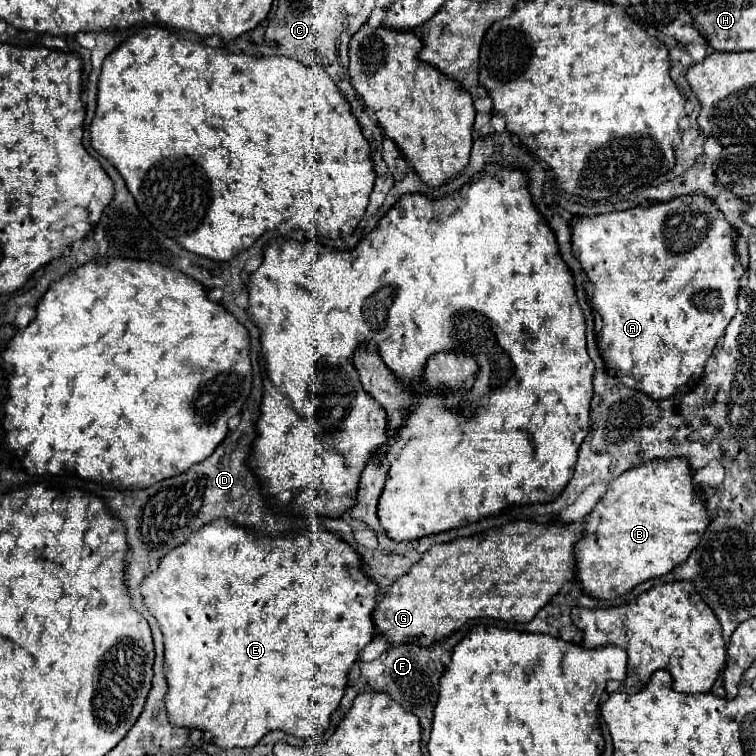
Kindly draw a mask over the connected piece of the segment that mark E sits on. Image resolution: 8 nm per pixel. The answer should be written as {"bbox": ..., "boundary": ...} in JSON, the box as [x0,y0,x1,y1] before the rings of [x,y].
{"bbox":[141,518,379,748],"boundary":[[[219,518],[195,530],[195,534],[191,534],[189,540],[183,542],[179,548],[167,552],[161,558],[159,568],[141,582],[141,594],[145,598],[147,608],[157,618],[161,632],[165,636],[165,676],[169,684],[167,714],[171,716],[171,722],[187,728],[201,728],[211,734],[211,740],[217,746],[235,748],[235,746],[255,746],[269,730],[275,728],[291,732],[301,738],[319,736],[329,728],[329,718],[343,698],[347,674],[353,668],[355,660],[359,658],[359,652],[371,642],[375,634],[373,610],[377,606],[379,584],[365,574],[361,554],[335,532],[311,530],[311,532],[289,532],[285,536],[269,538],[261,530],[253,530],[247,526],[233,524],[227,518]]]}

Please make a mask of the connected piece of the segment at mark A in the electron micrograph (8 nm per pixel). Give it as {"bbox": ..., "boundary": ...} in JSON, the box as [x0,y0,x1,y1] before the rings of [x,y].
{"bbox":[573,192,747,400],"boundary":[[[697,192],[623,212],[585,216],[573,226],[573,252],[593,284],[593,306],[603,320],[601,356],[607,370],[625,386],[659,400],[697,384],[717,340],[737,312],[739,280],[747,272],[735,250],[737,236],[715,202]]]}

